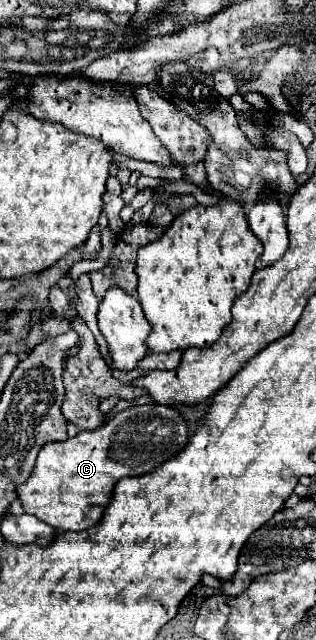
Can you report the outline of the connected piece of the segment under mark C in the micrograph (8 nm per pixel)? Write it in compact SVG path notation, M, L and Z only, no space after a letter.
M145 403L145 405L131 405L121 413L115 413L113 419L109 419L107 425L95 431L79 431L75 437L63 441L63 443L47 443L43 451L39 451L39 459L33 467L31 477L19 487L17 495L23 503L25 513L35 515L37 519L45 521L47 525L55 527L57 531L79 531L79 529L91 529L95 527L105 507L111 501L113 487L119 479L131 477L131 475L145 475L155 471L161 463L175 457L179 451L187 447L187 421L185 417L169 405L157 405L157 403Z

